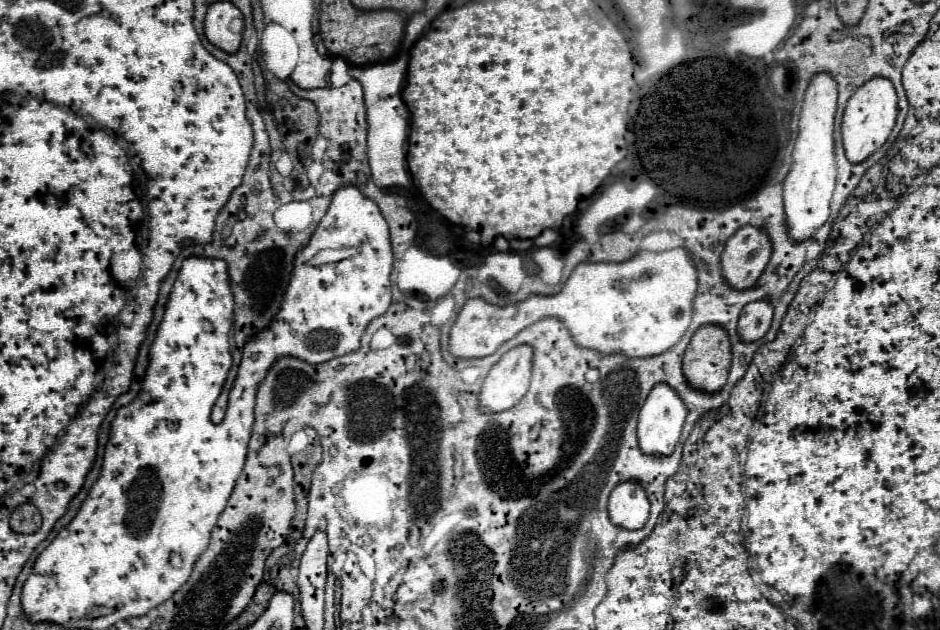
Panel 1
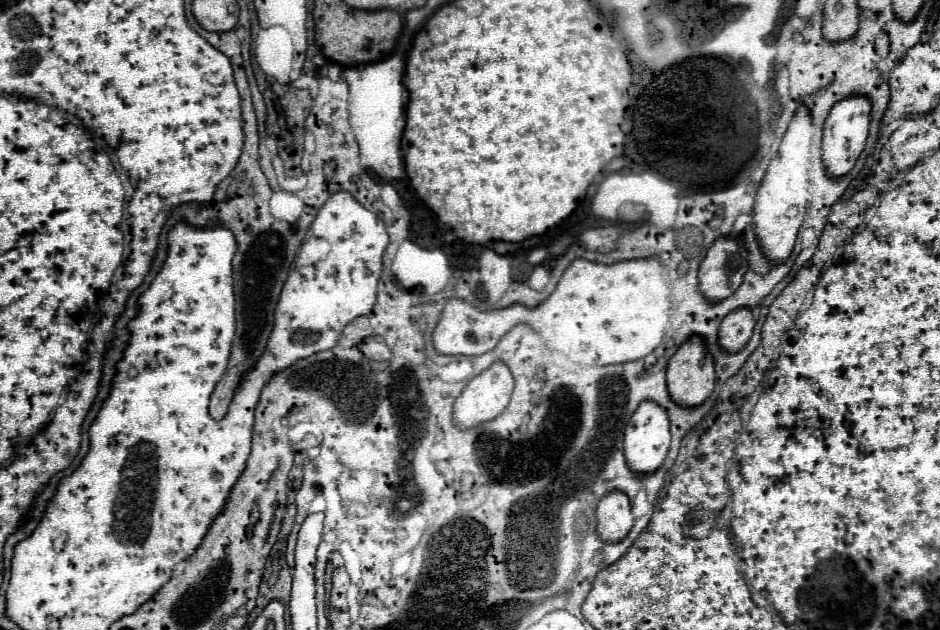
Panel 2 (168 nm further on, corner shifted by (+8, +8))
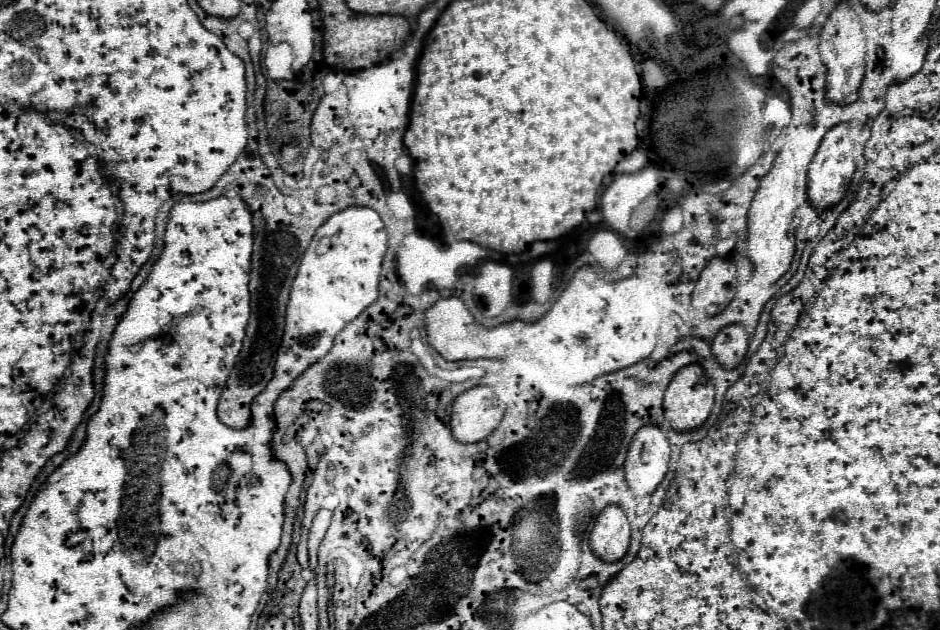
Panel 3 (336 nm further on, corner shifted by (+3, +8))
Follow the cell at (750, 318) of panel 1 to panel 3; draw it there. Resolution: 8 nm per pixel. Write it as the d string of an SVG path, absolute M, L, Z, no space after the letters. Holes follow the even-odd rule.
M727 325L723 327L711 345L711 351L715 359L725 369L733 369L739 363L743 363L749 347L749 333L741 325Z

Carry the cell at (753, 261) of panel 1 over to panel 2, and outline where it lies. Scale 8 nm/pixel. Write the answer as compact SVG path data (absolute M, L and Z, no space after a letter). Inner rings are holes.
M718 237L708 249L700 271L700 291L708 301L730 297L748 271L748 251L740 239Z

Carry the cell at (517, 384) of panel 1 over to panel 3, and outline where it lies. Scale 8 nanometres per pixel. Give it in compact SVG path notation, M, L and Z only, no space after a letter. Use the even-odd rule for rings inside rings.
M477 385L461 393L451 409L451 431L461 443L477 443L489 437L501 423L505 405L493 397L493 389Z

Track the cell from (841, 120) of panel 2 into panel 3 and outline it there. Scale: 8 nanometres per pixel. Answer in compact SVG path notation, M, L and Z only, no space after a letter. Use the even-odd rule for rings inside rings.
M839 123L833 129L829 129L825 133L813 161L809 163L807 195L815 209L827 209L827 207L837 205L845 197L845 191L851 183L851 177L855 173L855 155L853 155L853 143L849 139L847 129L849 129L847 123Z

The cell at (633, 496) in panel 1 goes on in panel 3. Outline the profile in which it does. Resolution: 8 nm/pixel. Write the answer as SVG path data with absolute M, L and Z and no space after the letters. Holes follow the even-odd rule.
M607 505L597 517L597 523L589 537L589 545L599 559L613 563L627 553L629 535L631 535L631 525L623 509L617 505Z

